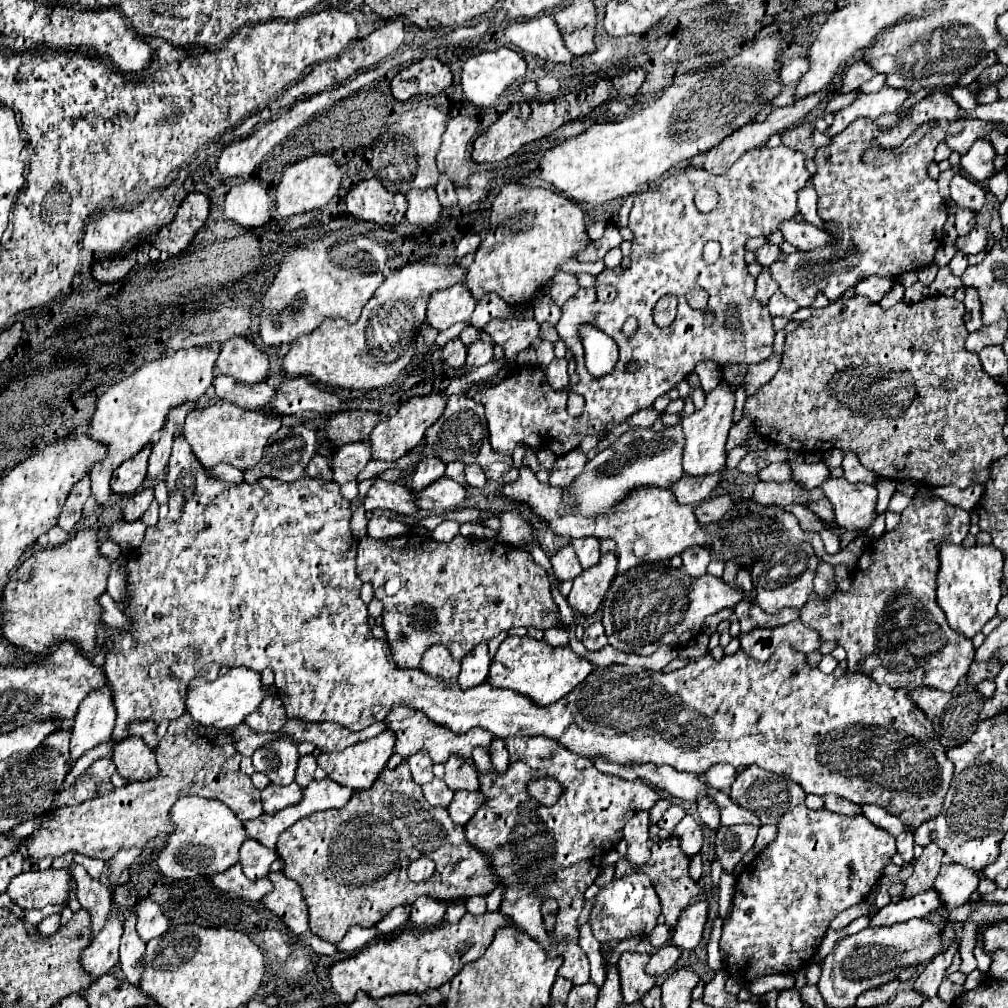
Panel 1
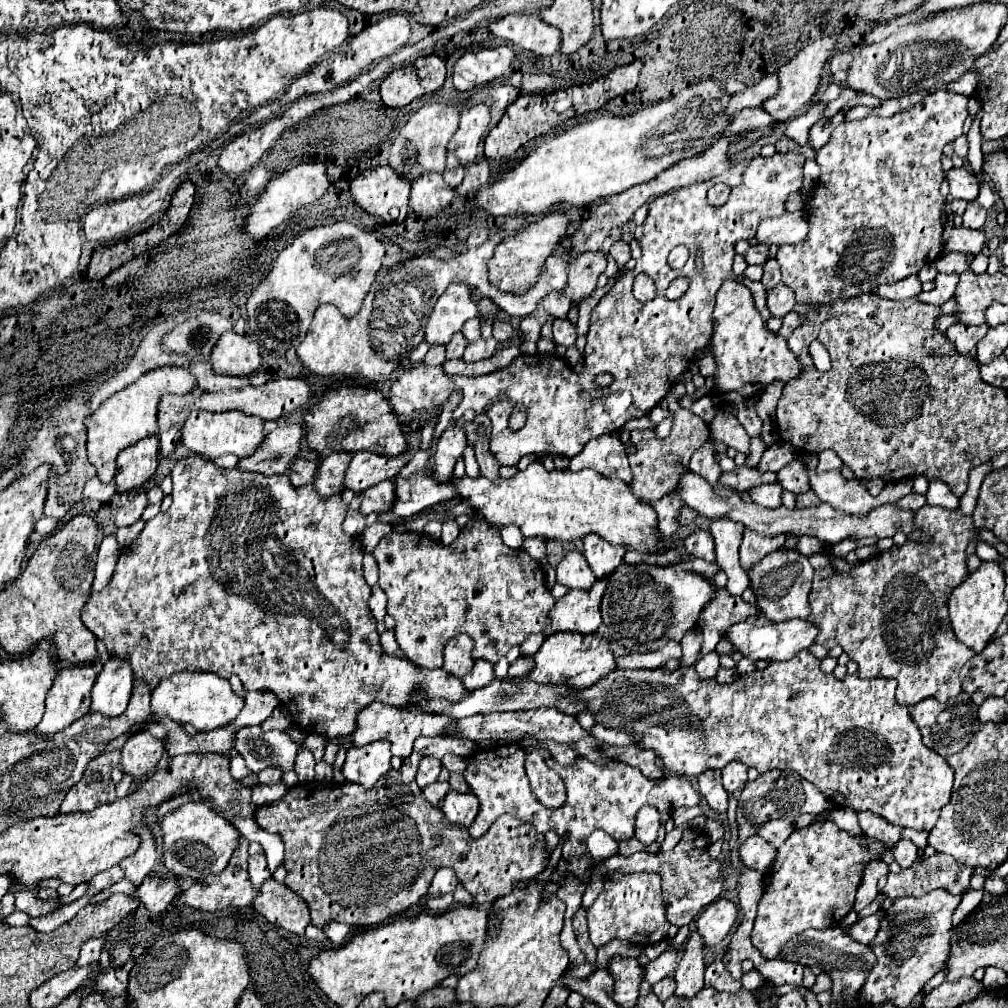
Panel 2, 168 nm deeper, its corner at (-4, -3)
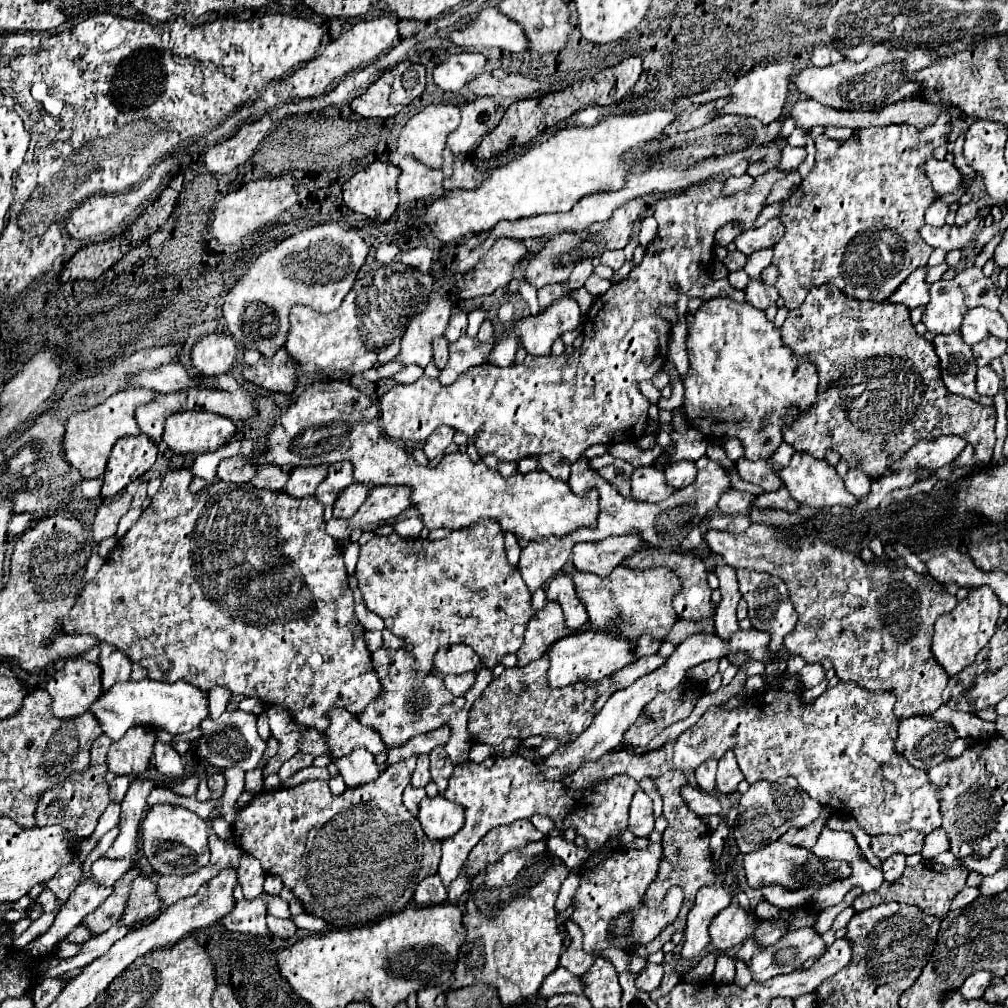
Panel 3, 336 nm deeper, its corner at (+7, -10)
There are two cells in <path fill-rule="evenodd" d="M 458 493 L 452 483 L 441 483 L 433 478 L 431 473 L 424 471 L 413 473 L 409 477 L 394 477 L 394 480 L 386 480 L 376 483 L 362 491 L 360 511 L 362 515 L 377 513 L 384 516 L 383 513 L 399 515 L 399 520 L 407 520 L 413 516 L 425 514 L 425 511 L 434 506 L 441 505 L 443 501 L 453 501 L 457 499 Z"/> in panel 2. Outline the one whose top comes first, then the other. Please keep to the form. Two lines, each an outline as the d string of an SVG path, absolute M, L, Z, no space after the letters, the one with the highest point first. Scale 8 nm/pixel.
M424 471L413 473L409 477L394 477L395 491L391 515L399 515L399 520L407 520L413 516L425 514L425 511L441 505L443 501L457 499L458 493L452 483L441 483L433 478L431 473Z
M386 480L376 483L362 491L360 511L362 515L377 513L391 514L394 501L394 480Z

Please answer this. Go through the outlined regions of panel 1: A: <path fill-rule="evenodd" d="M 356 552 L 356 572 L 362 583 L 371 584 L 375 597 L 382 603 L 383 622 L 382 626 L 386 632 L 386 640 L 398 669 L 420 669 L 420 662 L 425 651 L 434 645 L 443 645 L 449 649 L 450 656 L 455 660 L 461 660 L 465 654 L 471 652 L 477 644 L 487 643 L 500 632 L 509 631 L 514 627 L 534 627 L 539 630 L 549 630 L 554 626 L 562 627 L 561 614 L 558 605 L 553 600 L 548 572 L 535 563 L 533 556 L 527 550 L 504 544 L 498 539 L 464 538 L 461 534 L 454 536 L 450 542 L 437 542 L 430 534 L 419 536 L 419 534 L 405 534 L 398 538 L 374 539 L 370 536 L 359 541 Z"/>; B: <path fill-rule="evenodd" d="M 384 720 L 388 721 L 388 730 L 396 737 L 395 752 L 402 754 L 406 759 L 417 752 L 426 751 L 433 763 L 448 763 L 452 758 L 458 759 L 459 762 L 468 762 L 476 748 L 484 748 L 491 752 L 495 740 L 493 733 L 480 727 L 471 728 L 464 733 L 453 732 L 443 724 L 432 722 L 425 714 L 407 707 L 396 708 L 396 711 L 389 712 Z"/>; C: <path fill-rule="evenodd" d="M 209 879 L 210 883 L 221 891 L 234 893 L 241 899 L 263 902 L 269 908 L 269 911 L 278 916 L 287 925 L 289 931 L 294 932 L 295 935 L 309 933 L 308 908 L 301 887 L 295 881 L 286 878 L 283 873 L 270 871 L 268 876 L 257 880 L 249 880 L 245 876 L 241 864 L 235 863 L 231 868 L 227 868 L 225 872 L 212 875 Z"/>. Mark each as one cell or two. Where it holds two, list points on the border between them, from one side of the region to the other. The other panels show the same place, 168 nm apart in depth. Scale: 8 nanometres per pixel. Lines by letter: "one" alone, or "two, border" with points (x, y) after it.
A: one
B: one
C: two, border (268, 876), (273, 889), (260, 900)

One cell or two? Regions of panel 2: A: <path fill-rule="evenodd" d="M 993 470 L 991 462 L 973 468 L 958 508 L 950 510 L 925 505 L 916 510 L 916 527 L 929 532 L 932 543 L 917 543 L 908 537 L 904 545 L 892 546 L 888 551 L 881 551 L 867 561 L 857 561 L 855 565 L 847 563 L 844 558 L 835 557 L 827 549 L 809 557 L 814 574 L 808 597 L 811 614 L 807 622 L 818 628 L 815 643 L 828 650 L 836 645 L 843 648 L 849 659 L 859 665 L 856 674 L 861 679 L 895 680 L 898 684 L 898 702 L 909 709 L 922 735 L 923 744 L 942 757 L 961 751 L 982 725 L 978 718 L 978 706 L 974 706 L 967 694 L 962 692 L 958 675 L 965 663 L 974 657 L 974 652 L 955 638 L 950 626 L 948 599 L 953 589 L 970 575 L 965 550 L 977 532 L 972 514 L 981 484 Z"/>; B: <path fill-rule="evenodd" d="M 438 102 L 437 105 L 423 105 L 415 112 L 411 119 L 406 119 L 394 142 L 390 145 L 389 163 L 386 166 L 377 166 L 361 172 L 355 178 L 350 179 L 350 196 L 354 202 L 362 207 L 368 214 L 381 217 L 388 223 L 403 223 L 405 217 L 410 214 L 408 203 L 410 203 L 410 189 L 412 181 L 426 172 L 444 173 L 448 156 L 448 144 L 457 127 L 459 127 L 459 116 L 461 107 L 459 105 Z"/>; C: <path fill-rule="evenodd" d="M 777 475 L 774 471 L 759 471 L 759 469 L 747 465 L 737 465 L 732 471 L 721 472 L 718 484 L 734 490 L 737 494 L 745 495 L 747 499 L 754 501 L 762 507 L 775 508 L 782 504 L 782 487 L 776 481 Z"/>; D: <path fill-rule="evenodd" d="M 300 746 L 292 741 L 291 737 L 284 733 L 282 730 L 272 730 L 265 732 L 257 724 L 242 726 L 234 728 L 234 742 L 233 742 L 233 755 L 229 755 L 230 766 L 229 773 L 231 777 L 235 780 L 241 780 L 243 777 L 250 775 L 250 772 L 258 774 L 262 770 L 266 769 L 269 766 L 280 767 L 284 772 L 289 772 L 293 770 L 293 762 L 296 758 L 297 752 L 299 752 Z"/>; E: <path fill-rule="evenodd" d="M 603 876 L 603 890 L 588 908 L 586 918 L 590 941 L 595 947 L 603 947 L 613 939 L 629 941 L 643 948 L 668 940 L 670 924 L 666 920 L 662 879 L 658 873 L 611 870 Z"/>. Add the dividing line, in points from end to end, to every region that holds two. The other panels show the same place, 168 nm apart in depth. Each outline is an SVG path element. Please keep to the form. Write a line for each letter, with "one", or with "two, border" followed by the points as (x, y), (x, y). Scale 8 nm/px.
A: two, border (962, 693), (951, 701), (941, 702), (930, 697), (908, 708)
B: two, border (388, 164), (400, 175), (411, 182)
C: two, border (776, 483), (756, 484), (746, 494)
D: two, border (233, 754), (237, 753), (250, 771)
E: one

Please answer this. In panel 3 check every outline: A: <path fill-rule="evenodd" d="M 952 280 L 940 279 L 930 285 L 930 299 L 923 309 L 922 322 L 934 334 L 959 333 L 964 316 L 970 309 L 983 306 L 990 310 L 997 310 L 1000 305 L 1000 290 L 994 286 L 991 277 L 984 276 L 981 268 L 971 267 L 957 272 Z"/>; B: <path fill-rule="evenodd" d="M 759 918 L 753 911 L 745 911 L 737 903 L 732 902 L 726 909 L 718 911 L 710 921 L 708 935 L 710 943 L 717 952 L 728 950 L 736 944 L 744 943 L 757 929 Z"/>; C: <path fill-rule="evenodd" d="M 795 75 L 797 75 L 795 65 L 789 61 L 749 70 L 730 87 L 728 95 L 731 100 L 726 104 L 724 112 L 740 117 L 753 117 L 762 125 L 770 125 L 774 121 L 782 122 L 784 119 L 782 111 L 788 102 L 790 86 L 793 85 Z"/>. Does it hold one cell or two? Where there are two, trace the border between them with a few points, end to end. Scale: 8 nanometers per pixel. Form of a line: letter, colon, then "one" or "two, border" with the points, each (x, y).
A: one
B: one
C: one

